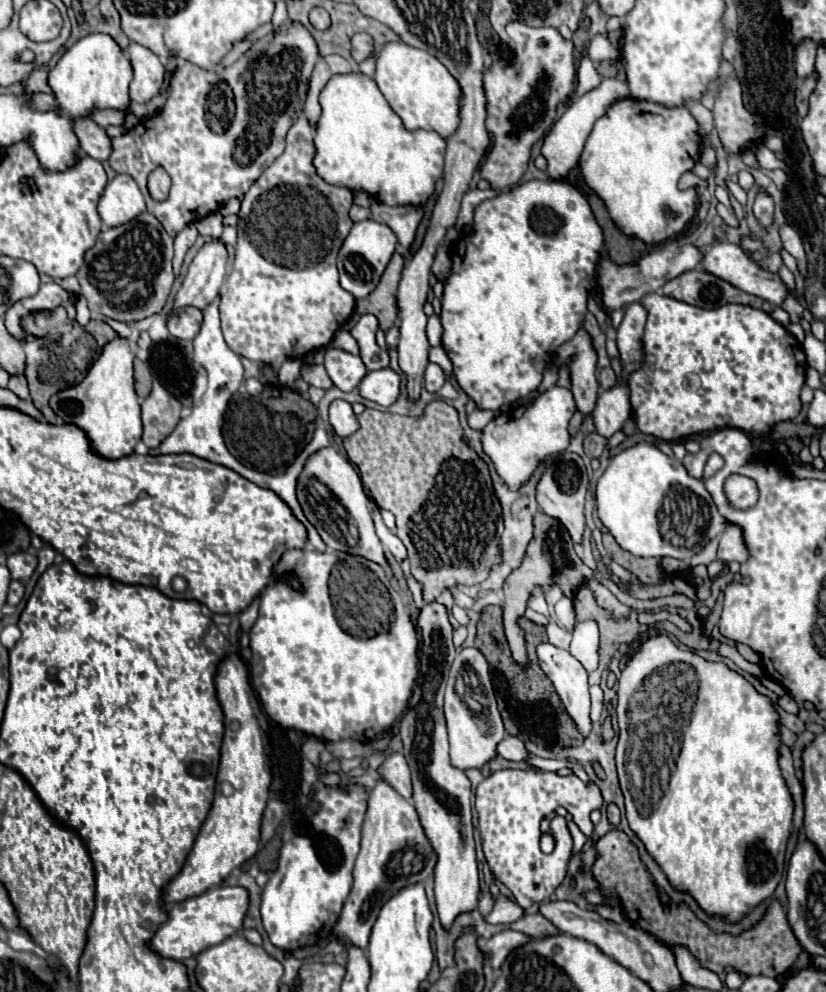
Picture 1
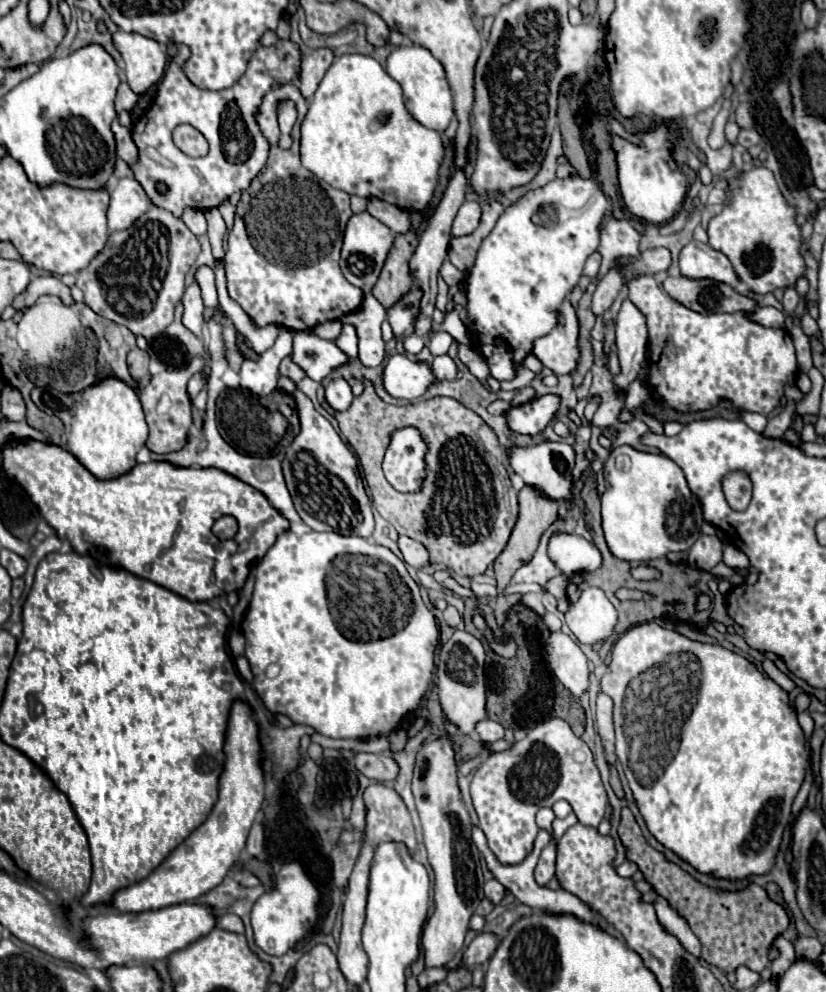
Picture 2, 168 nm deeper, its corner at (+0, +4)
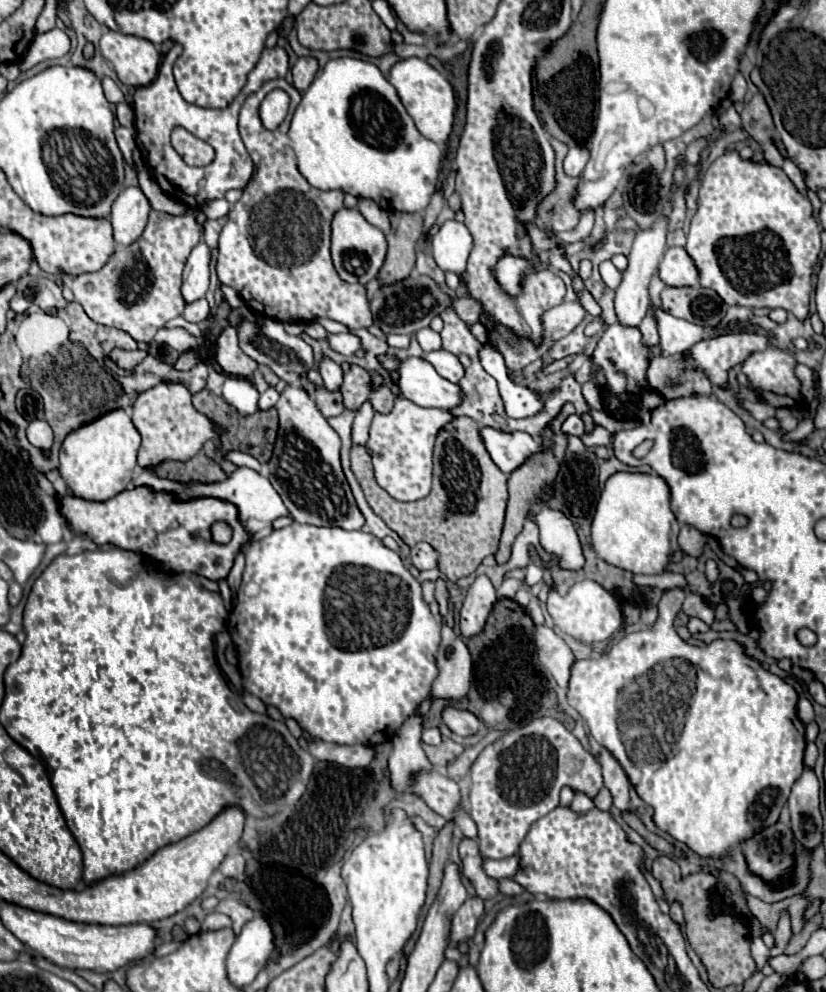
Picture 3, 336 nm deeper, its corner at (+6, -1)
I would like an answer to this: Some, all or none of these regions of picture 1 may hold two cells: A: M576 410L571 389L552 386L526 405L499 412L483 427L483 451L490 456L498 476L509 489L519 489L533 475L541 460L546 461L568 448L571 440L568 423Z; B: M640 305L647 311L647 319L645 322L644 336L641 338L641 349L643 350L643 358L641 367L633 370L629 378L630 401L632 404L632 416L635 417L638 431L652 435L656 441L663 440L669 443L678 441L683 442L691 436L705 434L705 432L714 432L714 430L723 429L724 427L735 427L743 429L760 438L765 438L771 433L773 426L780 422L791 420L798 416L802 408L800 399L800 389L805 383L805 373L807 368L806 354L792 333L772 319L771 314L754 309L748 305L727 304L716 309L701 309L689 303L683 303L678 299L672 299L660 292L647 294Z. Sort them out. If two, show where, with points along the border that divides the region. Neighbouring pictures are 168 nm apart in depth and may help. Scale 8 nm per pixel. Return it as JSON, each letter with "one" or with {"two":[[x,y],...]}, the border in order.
{"A":"one","B":"one"}

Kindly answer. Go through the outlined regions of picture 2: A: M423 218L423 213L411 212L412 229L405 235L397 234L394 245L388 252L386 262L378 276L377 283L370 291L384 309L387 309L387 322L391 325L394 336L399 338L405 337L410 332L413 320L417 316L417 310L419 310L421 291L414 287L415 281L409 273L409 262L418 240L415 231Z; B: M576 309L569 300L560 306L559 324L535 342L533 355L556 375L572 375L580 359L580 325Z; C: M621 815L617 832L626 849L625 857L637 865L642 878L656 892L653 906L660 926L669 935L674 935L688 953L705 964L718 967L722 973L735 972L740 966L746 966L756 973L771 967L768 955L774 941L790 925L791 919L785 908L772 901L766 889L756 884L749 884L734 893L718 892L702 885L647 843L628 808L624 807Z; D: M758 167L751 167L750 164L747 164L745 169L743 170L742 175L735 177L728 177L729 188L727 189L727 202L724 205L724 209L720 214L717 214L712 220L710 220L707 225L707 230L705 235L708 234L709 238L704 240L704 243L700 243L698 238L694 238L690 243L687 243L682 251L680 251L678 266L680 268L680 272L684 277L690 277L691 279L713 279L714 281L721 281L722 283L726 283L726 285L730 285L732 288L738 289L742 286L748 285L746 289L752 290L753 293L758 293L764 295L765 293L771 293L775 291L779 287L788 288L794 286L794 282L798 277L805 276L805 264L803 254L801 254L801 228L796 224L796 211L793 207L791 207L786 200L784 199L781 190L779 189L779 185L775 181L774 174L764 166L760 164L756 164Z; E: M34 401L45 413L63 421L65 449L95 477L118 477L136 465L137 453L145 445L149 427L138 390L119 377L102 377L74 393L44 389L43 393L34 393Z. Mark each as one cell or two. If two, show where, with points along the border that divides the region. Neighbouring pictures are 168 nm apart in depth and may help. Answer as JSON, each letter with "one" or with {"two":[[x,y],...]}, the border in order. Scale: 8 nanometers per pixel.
{"A":{"two":[[413,286],[400,298],[387,310]]},"B":"one","C":{"two":[[657,896],[660,895],[687,923],[689,929],[700,943],[701,959]]},"D":{"two":[[707,240],[731,262],[735,274],[742,285]]},"E":"one"}

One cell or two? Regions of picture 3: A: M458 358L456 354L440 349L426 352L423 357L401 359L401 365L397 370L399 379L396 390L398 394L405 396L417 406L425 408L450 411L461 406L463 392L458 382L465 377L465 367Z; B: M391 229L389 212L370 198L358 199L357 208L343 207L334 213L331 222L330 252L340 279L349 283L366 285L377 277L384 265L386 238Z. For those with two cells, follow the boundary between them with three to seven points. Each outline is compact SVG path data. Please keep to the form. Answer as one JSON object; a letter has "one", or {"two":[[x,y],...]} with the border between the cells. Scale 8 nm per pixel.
{"A":{"two":[[422,359],[425,359],[443,377],[457,383]]},"B":{"two":[[356,209],[370,222],[384,235]]}}

